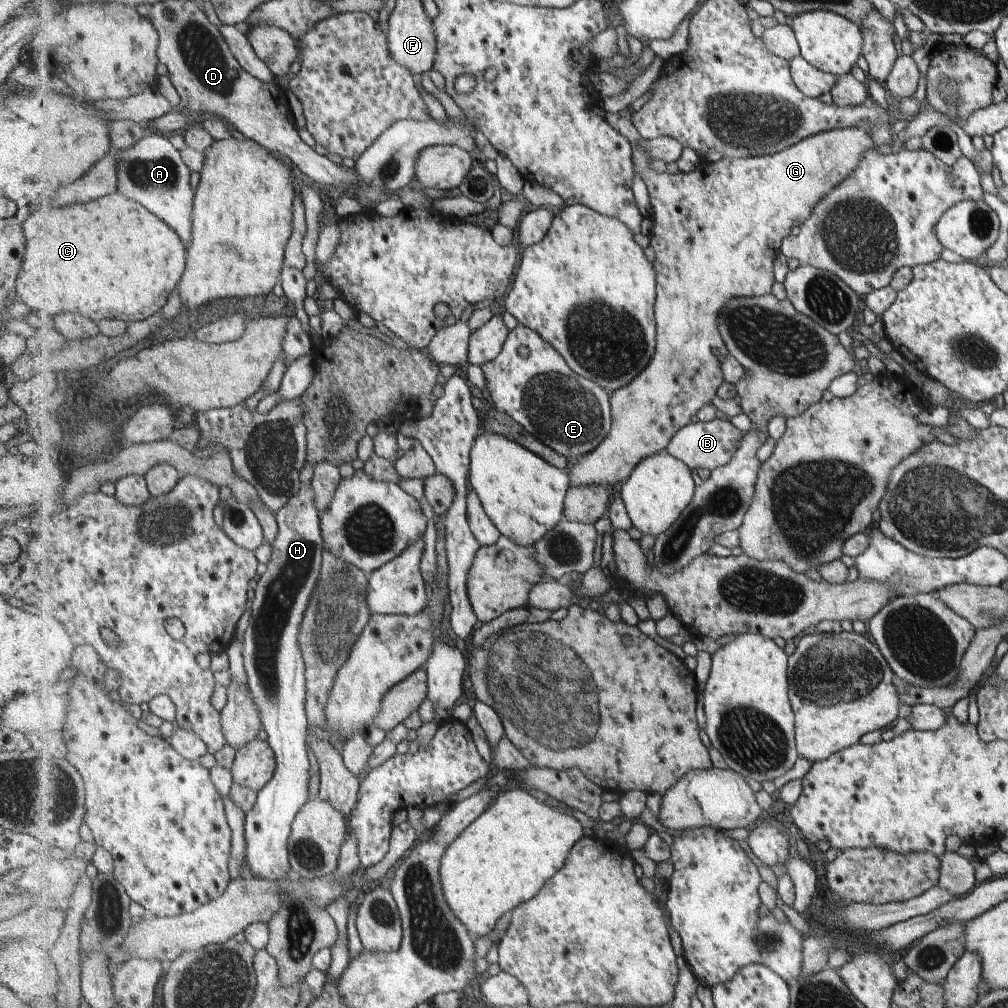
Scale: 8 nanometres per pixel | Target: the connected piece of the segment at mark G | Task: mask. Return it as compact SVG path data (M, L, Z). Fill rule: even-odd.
M859 124L855 128L841 128L837 130L831 130L823 132L821 134L808 137L806 140L783 150L773 155L764 155L759 157L748 157L739 159L728 159L722 158L716 163L706 163L698 167L694 172L691 173L677 173L667 174L667 172L653 172L653 161L651 156L643 150L639 150L639 146L634 146L634 166L636 172L640 175L643 182L648 188L650 194L651 203L651 219L653 221L653 234L651 237L651 247L655 252L655 260L653 264L655 270L658 273L657 281L657 296L655 296L655 322L657 322L657 346L656 354L651 364L647 366L646 370L641 372L631 384L627 387L619 388L618 391L613 391L610 396L610 402L612 405L612 417L614 418L614 426L611 430L610 436L599 444L599 447L590 454L577 459L575 462L569 463L567 471L570 473L571 487L573 486L615 486L615 484L622 484L627 481L631 474L635 471L635 468L642 463L643 459L649 456L653 456L668 449L671 440L684 427L687 427L693 416L697 416L701 408L707 407L707 404L711 404L711 400L717 396L721 384L725 383L723 378L723 370L721 370L721 356L727 356L730 351L727 348L726 341L723 340L722 333L718 328L719 314L725 308L725 304L729 300L734 300L740 297L757 297L766 296L772 293L775 282L775 274L773 274L773 264L775 264L775 258L779 256L781 252L783 240L787 239L792 233L797 232L797 228L801 227L801 224L805 220L810 219L813 214L815 206L819 204L821 200L825 199L825 196L838 187L843 180L846 180L851 172L855 171L855 168L859 167L859 162L863 158L863 154L867 150L871 150L875 145L875 140L871 136L871 131L875 130L871 124Z

